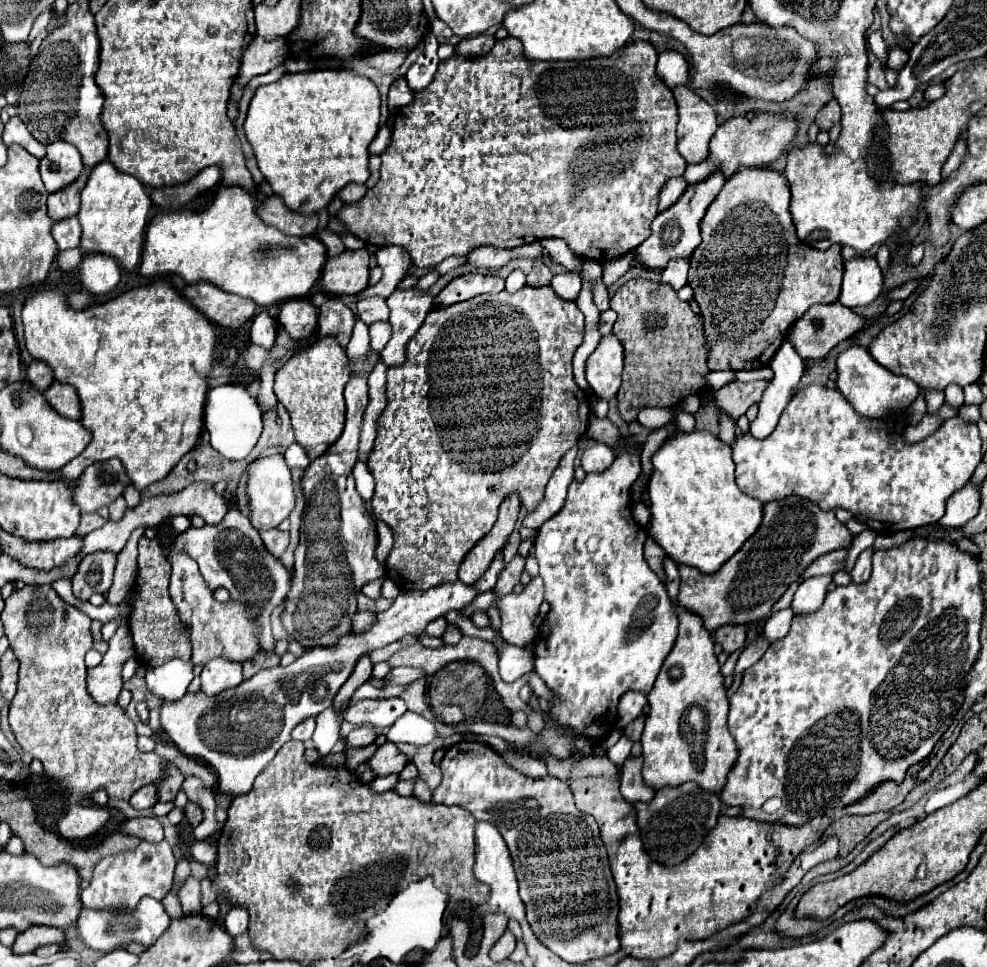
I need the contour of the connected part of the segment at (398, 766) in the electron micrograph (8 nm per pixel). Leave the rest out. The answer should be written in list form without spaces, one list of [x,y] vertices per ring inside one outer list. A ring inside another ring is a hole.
[[[386,742],[382,744],[372,758],[368,758],[364,762],[366,766],[370,766],[370,770],[376,774],[376,776],[388,776],[388,774],[398,774],[402,772],[402,768],[408,764],[408,758],[398,750],[396,744],[392,742]]]

